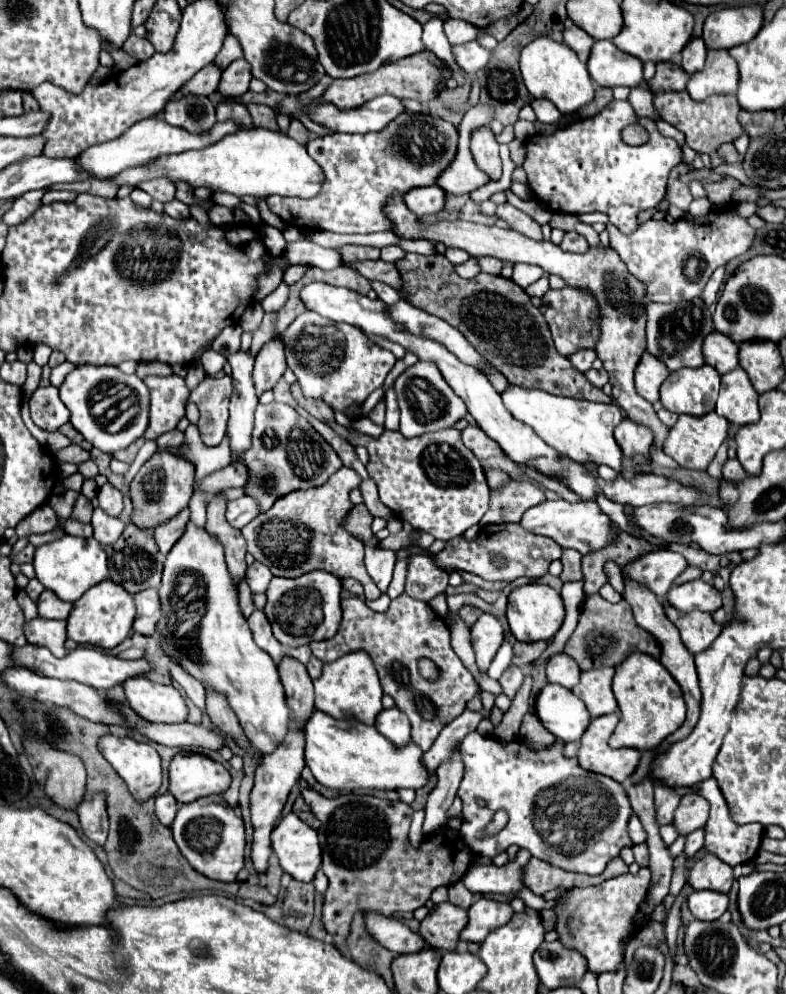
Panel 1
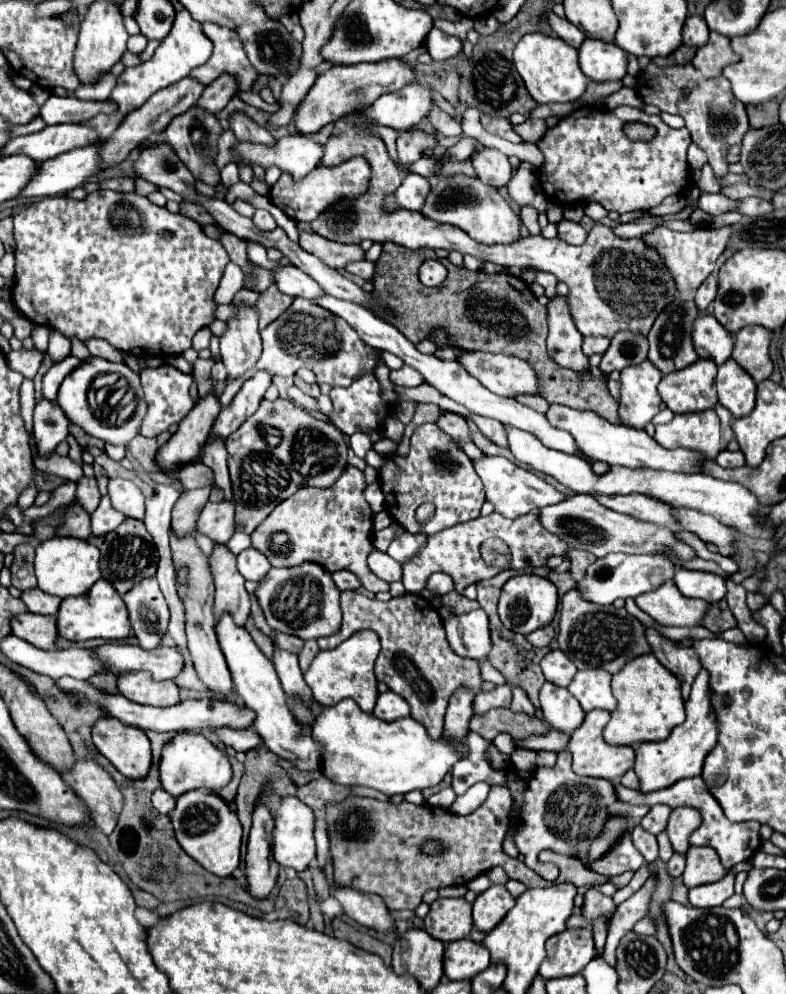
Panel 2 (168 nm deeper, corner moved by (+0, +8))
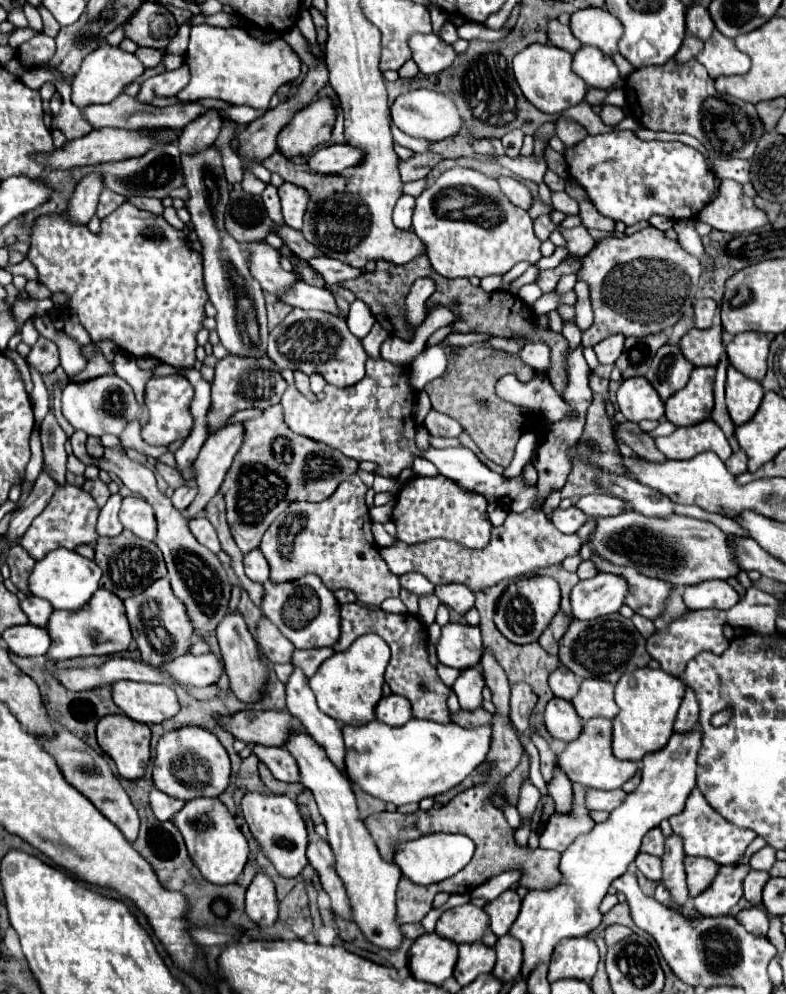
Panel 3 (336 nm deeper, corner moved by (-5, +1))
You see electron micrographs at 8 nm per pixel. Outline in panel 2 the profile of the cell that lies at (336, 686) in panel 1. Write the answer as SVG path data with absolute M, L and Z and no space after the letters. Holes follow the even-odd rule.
M365 629L365 631L357 631L353 637L349 637L331 651L319 651L319 655L313 659L313 665L305 673L305 683L311 687L313 699L319 705L329 707L329 705L337 705L345 697L351 697L365 713L371 713L379 697L377 679L373 673L373 665L379 655L379 649L381 649L379 637L373 631Z

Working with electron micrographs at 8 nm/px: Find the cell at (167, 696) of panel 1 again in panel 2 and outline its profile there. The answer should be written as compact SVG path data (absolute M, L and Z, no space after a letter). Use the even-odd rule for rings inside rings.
M145 671L121 673L117 687L119 687L119 693L125 695L129 701L135 701L141 705L169 707L181 701L179 687L173 681L155 681Z

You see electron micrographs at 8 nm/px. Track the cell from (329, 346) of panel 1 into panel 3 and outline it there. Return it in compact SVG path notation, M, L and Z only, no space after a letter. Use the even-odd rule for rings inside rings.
M294 308L268 338L268 356L278 364L280 370L302 370L304 374L320 374L336 388L354 386L364 376L364 362L368 354L362 342L348 330L346 320L336 314L320 310L298 310Z

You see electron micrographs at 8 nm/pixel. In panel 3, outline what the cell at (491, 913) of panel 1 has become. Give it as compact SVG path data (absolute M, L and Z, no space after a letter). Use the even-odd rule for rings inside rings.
M514 890L502 892L496 900L484 906L486 914L490 916L490 928L496 936L504 936L510 932L518 912L520 912L520 896Z

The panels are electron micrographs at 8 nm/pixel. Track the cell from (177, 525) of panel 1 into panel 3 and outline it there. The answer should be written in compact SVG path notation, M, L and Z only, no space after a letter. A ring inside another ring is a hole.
M234 424L228 428L222 428L208 436L206 444L202 446L198 458L194 460L192 468L196 470L196 488L198 494L192 500L192 504L186 508L186 512L192 516L200 514L206 502L216 496L240 444L242 444L242 424Z

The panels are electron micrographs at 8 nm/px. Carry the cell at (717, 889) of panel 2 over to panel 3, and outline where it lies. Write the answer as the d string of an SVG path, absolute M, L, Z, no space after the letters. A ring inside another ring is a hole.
M758 836L754 844L748 846L746 854L742 856L742 862L734 866L720 866L712 884L700 896L692 900L694 908L702 916L722 916L722 914L732 912L732 908L742 898L742 882L746 874L750 872L750 856L764 846L766 846L766 840Z

